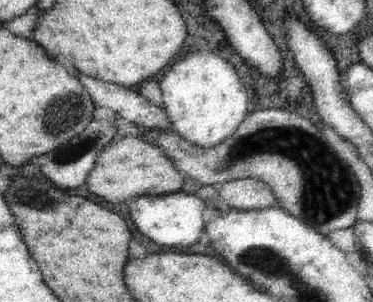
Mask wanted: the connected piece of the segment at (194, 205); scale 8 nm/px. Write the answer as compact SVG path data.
M179 192L179 194L166 194L151 196L143 194L143 196L135 196L131 199L135 200L131 204L131 216L137 230L153 240L159 246L169 246L169 248L185 248L185 246L193 246L199 242L199 238L203 238L203 230L205 230L205 218L203 210L207 208L205 202L197 196Z

